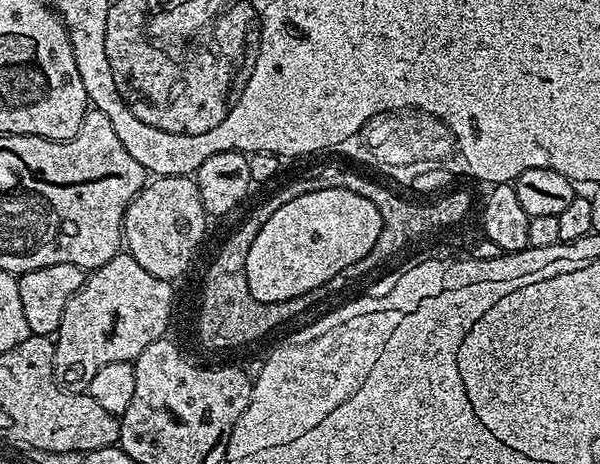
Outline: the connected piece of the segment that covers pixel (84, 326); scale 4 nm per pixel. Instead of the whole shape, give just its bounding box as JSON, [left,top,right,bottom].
[53,252,173,391]

